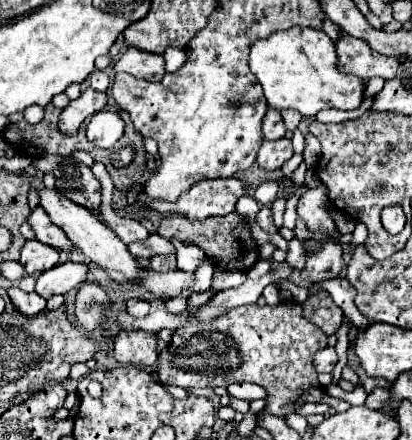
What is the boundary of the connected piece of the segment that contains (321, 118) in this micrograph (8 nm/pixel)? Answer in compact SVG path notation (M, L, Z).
M374 96L368 97L361 104L361 107L351 111L342 111L338 109L322 110L316 115L316 120L321 123L340 123L342 121L356 119L370 109L373 100Z

